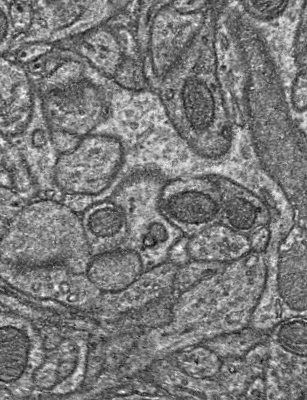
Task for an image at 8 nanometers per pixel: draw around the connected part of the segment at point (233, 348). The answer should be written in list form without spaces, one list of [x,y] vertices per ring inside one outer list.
[[[247,327],[238,332],[207,340],[202,345],[222,360],[230,357],[243,358],[253,347],[266,342],[268,334]]]

